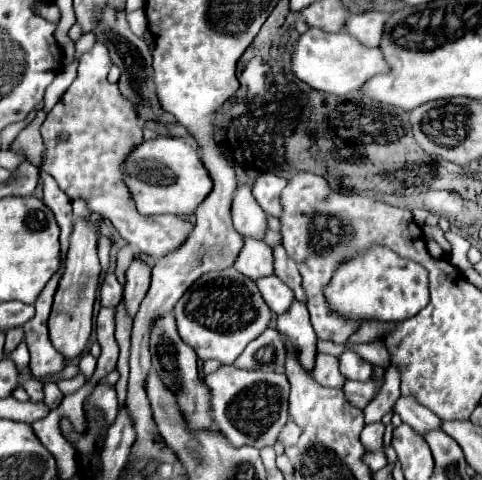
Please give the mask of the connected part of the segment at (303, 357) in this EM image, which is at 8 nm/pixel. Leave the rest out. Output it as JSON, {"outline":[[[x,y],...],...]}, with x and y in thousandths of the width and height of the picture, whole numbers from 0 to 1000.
{"outline":[[[610,625],[602,646],[577,658],[573,683],[585,696],[598,696],[598,704],[606,704],[606,717],[618,729],[622,758],[643,775],[647,750],[656,746],[656,696],[639,663],[635,633],[622,625]]]}

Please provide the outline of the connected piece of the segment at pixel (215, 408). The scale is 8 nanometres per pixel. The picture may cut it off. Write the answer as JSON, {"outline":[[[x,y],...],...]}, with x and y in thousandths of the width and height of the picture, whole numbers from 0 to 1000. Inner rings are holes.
{"outline":[[[456,763],[448,775],[423,783],[423,796],[436,813],[436,854],[440,875],[448,879],[452,896],[465,900],[465,908],[485,929],[568,929],[581,896],[598,879],[598,792],[589,779],[568,775],[539,775],[539,771],[498,771],[490,763]]]}

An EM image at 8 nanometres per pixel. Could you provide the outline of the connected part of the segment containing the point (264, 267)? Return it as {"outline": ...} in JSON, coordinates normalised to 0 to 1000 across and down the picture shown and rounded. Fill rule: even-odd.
{"outline":[[[506,496],[506,513],[494,525],[485,558],[523,583],[560,575],[564,571],[564,517],[544,500]]]}

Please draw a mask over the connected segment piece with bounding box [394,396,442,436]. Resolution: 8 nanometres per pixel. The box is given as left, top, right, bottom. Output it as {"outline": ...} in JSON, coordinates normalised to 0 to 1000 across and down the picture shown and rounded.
{"outline":[[[830,825],[817,842],[817,858],[876,908],[892,896],[913,896],[917,888],[917,875],[896,854],[880,850],[859,825]]]}

